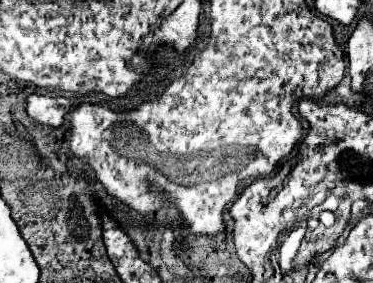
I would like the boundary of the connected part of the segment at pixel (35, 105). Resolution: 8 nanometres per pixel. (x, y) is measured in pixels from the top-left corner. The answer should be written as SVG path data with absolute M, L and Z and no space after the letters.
M51 93L27 95L27 115L41 125L59 127L69 107L71 107L71 101L59 95L51 95Z

